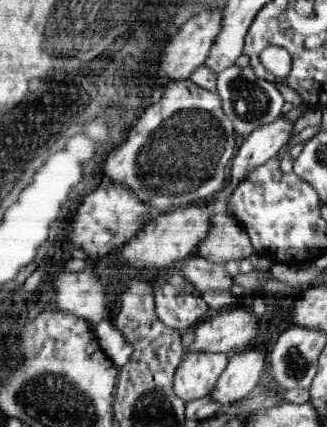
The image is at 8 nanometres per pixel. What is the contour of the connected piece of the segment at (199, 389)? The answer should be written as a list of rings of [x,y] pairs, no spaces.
[[[186,353],[175,373],[174,393],[184,403],[212,395],[227,366],[225,353]]]

